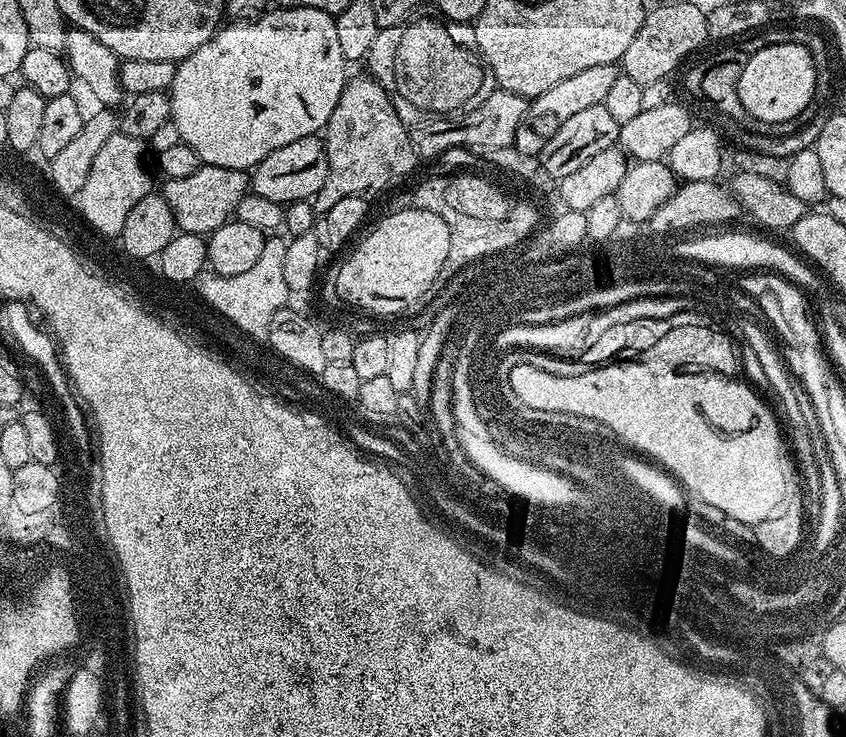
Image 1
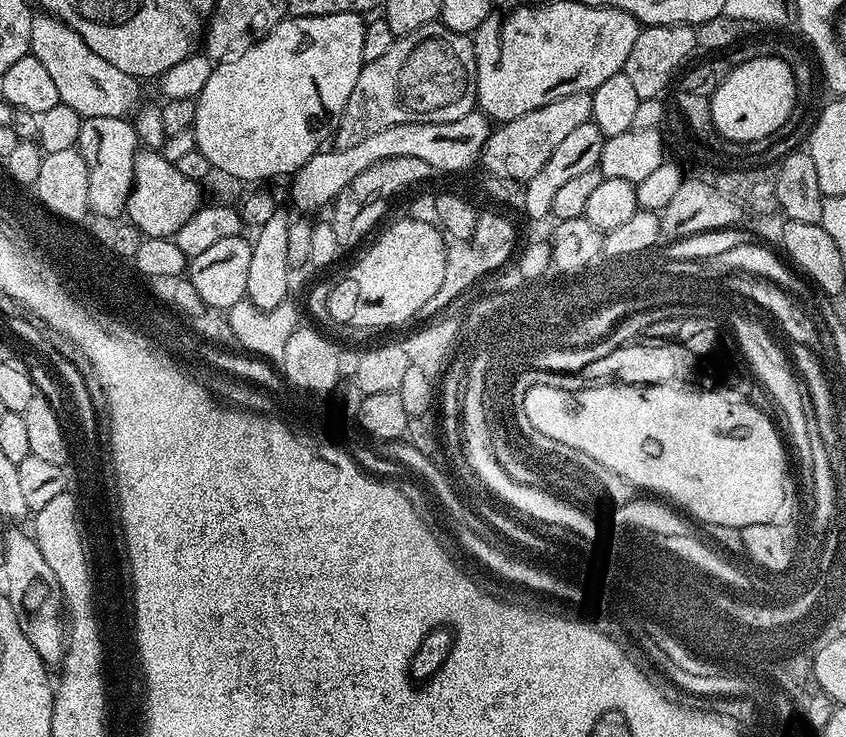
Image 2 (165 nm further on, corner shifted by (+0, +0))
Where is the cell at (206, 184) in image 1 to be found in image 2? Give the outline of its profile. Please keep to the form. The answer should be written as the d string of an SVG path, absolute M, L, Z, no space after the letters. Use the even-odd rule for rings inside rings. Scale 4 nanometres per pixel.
M141 147L134 158L134 178L128 195L126 216L130 224L147 238L172 238L176 231L202 207L201 185L186 178L175 163L167 161L161 151Z

